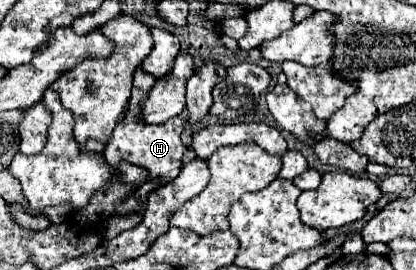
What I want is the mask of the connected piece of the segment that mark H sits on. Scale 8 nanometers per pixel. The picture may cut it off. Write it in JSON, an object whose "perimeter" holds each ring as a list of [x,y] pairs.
{"perimeter":[[[136,69],[134,89],[132,89],[132,97],[130,97],[126,115],[116,125],[110,141],[106,143],[104,157],[112,167],[118,165],[120,161],[128,161],[128,163],[146,167],[152,179],[162,177],[162,179],[166,179],[164,183],[168,183],[180,173],[180,167],[182,167],[182,153],[184,153],[184,145],[180,141],[180,133],[184,129],[182,117],[180,115],[172,117],[170,121],[166,121],[162,125],[142,125],[142,121],[138,121],[138,117],[134,117],[134,113],[138,113],[138,105],[142,105],[142,101],[146,101],[146,93],[150,93],[150,89],[154,87],[154,81],[156,81],[154,77],[150,77],[148,73]]]}

